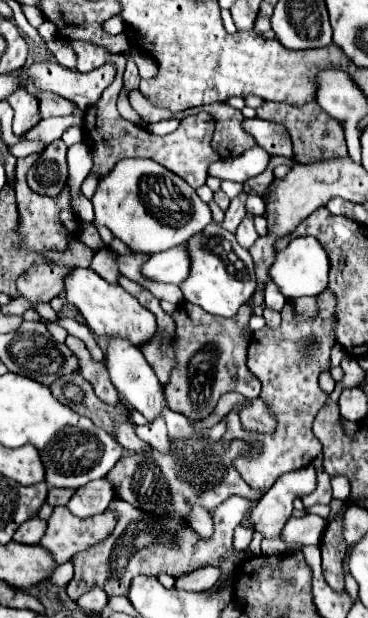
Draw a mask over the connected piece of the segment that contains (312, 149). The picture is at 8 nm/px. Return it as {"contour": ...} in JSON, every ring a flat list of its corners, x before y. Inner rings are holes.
{"contour":[[263,102,257,110,257,118,263,120,271,120,277,124,283,124,293,140,293,154,297,162,303,164,313,164,313,162,321,162,333,156,345,156,347,154,347,146,345,146,345,134,343,134,343,124,335,120,321,110,321,106,317,102,305,104,303,108,295,108,291,104,279,104,279,102]]}

